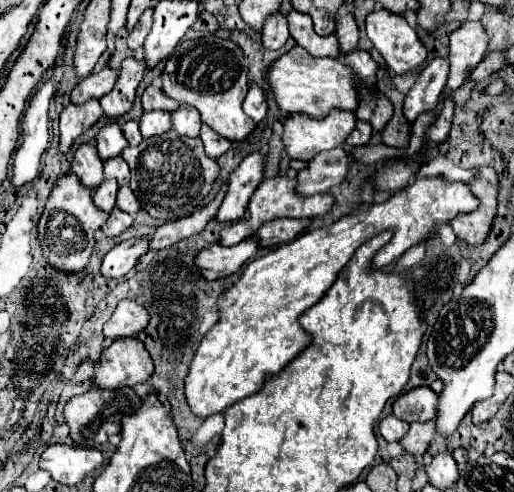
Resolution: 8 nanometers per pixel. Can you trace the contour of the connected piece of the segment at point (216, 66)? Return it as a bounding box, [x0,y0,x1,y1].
[162,37,268,141]

